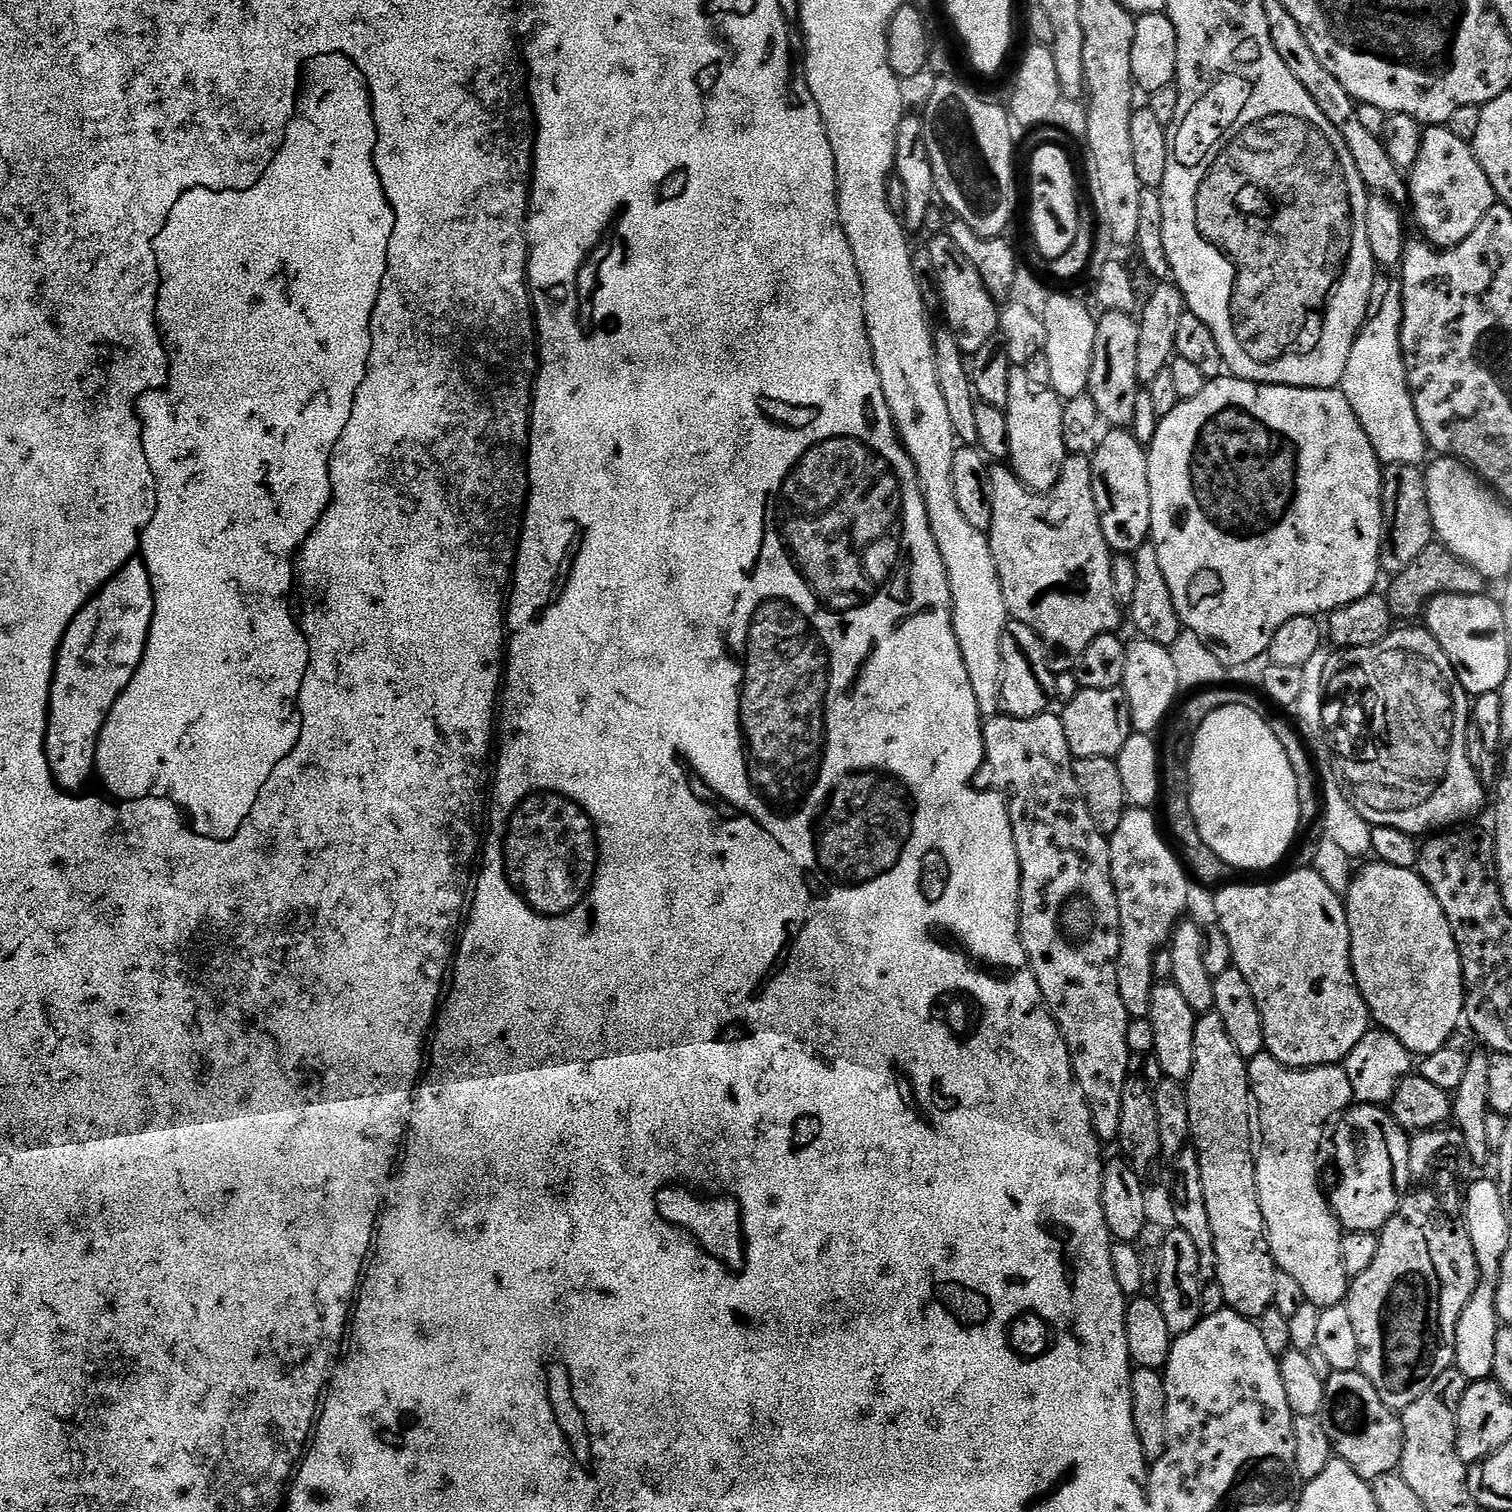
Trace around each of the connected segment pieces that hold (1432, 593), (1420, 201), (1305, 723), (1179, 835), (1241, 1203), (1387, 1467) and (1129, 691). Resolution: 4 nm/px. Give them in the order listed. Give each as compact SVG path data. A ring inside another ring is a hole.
M1433 542L1410 562L1401 572L1391 577L1392 585L1386 589L1388 605L1393 617L1400 622L1412 622L1416 615L1423 613L1436 596L1483 596L1486 592L1484 575L1474 566L1462 562L1448 548L1439 542Z
M1446 126L1424 128L1422 150L1418 162L1410 169L1406 180L1410 209L1416 215L1416 224L1425 241L1433 248L1456 248L1486 218L1488 211L1498 203L1494 186L1486 178L1486 170L1478 162L1469 141L1455 136Z
M1322 646L1318 653L1306 662L1303 668L1303 677L1305 679L1305 689L1299 702L1296 703L1294 714L1298 716L1298 723L1301 737L1307 744L1309 751L1312 753L1316 763L1320 784L1322 787L1322 824L1324 820L1324 836L1333 840L1352 860L1358 860L1358 857L1365 854L1369 855L1372 848L1372 829L1373 827L1362 818L1358 810L1354 809L1353 804L1346 798L1345 792L1341 788L1340 778L1337 774L1332 755L1331 745L1328 743L1326 734L1326 702L1322 700L1324 694L1324 683L1327 676L1325 668L1329 660L1332 658L1332 652L1329 647ZM1324 736L1325 738L1324 738ZM1328 743L1328 745L1326 744Z
M1209 686L1197 691L1195 694L1189 695L1192 697L1184 705L1181 703L1175 709L1174 715L1167 725L1167 728L1169 728L1168 733L1164 736L1164 744L1162 740L1162 747L1159 749L1160 774L1162 777L1162 805L1164 804L1164 816L1168 819L1169 829L1167 828L1167 831L1170 833L1170 836L1170 831L1172 831L1173 837L1171 836L1171 839L1177 845L1180 843L1184 847L1185 853L1183 852L1183 855L1185 857L1187 857L1186 855L1192 856L1189 860L1186 860L1191 875L1195 879L1197 876L1204 884L1216 884L1215 886L1223 886L1229 883L1230 876L1228 875L1230 875L1230 869L1226 861L1218 858L1214 854L1214 850L1210 850L1210 846L1206 846L1206 842L1202 842L1202 834L1198 834L1198 822L1194 822L1194 814L1188 801L1190 798L1188 759L1192 753L1192 737L1196 735L1196 729L1202 726L1202 722L1206 722L1206 718L1210 718L1210 714L1214 714L1214 710L1222 710L1227 704L1237 704L1238 706L1255 709L1261 707L1261 697L1259 695L1256 697L1252 693L1255 691L1244 690L1248 692L1235 692L1234 689L1228 687L1232 686Z
M1215 1010L1197 1015L1194 1026L1194 1070L1186 1081L1188 1089L1188 1109L1190 1110L1190 1126L1192 1135L1190 1137L1191 1147L1195 1148L1198 1154L1198 1162L1202 1166L1202 1190L1206 1190L1206 1214L1210 1214L1210 1230L1214 1234L1214 1254L1216 1255L1216 1281L1222 1286L1224 1303L1231 1311L1240 1316L1258 1318L1266 1314L1266 1310L1272 1307L1274 1298L1274 1278L1278 1271L1272 1251L1268 1245L1268 1234L1264 1231L1264 1219L1262 1218L1262 1206L1258 1194L1258 1182L1256 1181L1256 1157L1258 1155L1258 1141L1260 1138L1260 1112L1252 1099L1252 1086L1248 1083L1248 1065L1238 1054L1234 1042L1230 1042L1230 1034L1226 1034L1226 1025Z
M1333 1372L1324 1381L1322 1410L1318 1417L1330 1438L1333 1453L1345 1460L1363 1480L1376 1480L1382 1474L1397 1471L1404 1445L1404 1425L1401 1417L1378 1398L1378 1390L1363 1372Z
M1143 638L1135 639L1127 641L1126 678L1122 687L1130 706L1133 729L1140 734L1152 734L1160 723L1163 725L1169 719L1177 703L1176 692L1181 691L1181 686L1178 682L1178 670L1174 670L1171 651L1158 646L1158 642L1150 642Z

